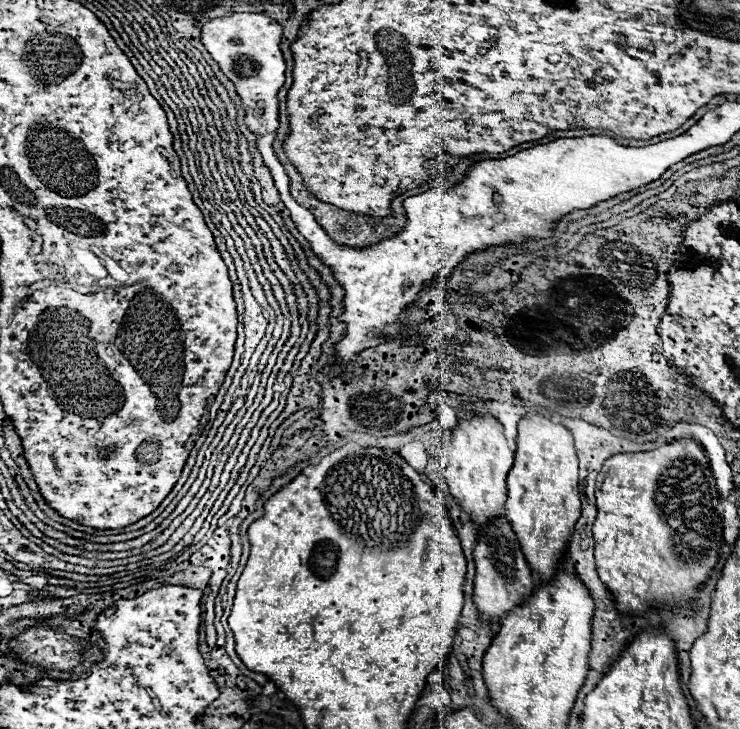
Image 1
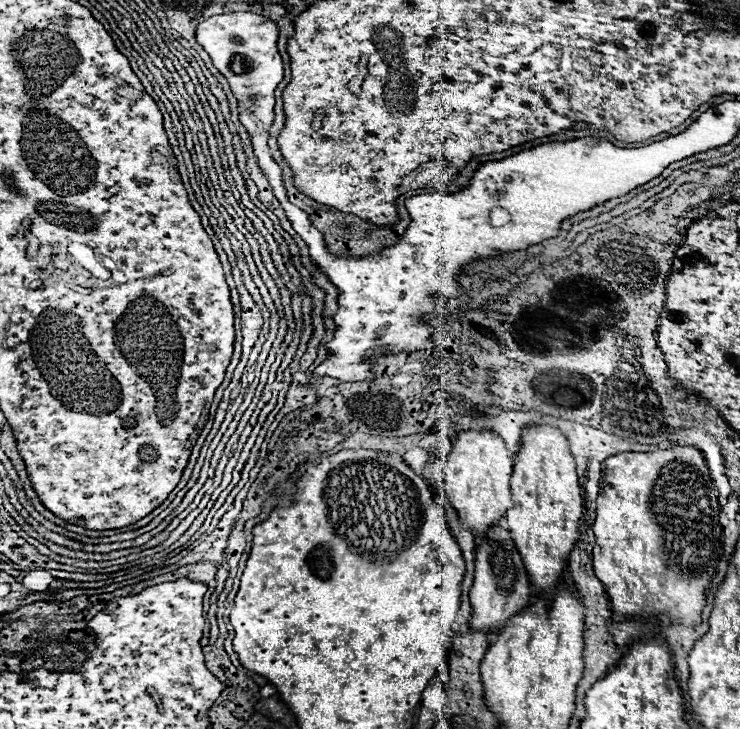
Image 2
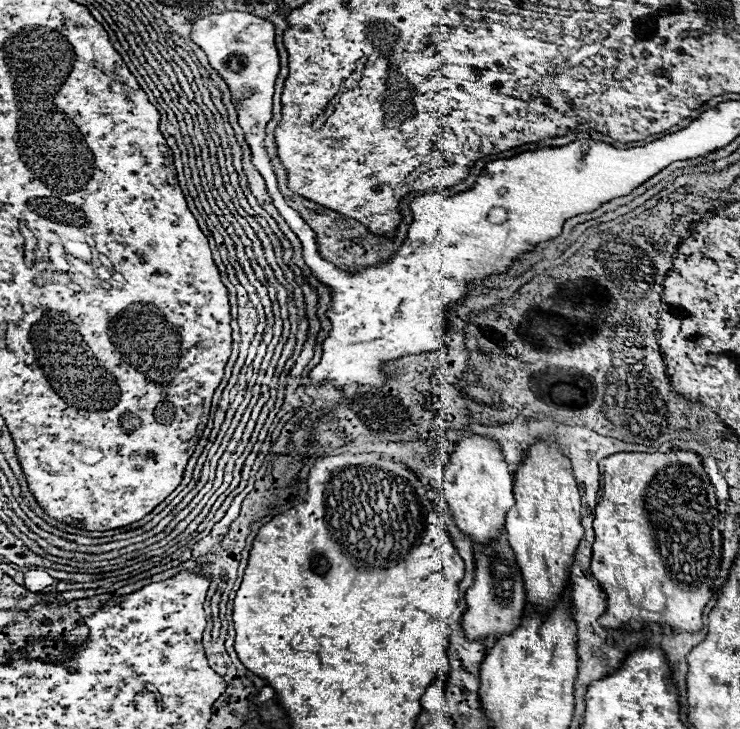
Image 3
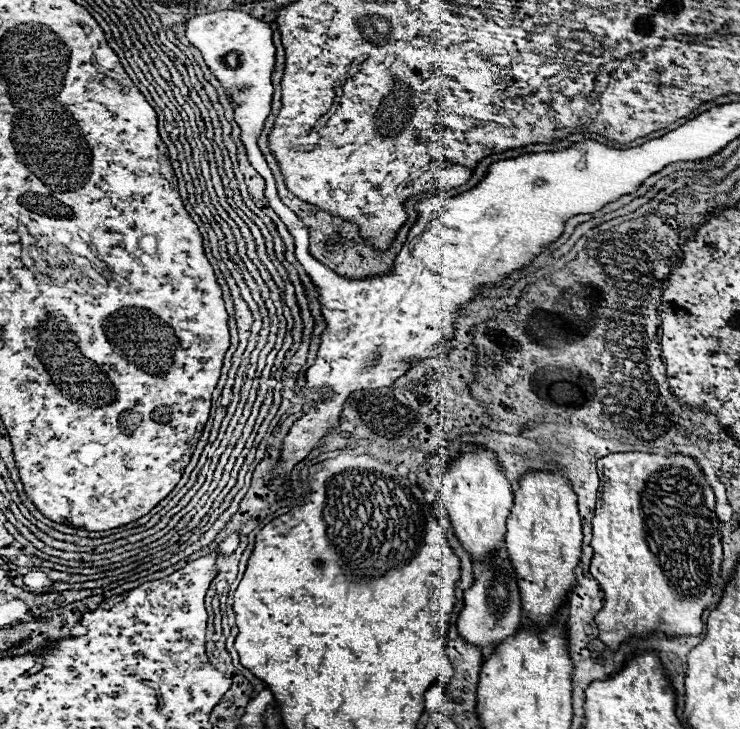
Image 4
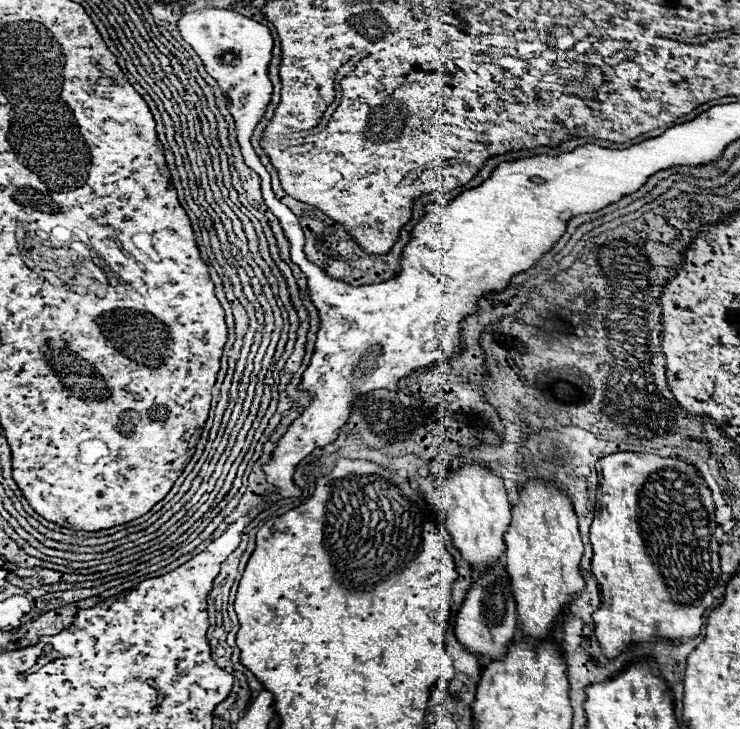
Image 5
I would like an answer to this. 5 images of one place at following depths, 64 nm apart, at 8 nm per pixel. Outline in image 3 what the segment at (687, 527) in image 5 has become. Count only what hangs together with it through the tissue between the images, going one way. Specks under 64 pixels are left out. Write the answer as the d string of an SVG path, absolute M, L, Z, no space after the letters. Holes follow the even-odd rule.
M670 450L670 452L618 452L612 456L606 456L600 462L600 474L602 474L602 488L600 488L600 496L598 496L598 506L594 512L594 554L592 554L592 574L594 578L600 582L600 586L604 588L606 596L608 596L608 608L606 612L600 616L600 624L604 628L622 628L622 626L630 626L634 630L644 628L650 622L656 622L660 626L670 626L672 630L684 630L684 632L698 632L702 628L702 610L708 604L710 596L712 596L712 580L718 576L718 568L720 568L720 558L722 558L722 534L718 530L718 508L716 508L716 494L714 494L714 486L708 480L708 474L704 472L702 460L698 454L694 452L686 452L686 450Z

